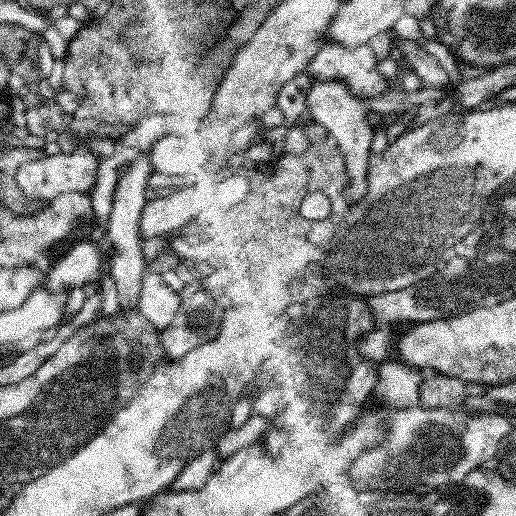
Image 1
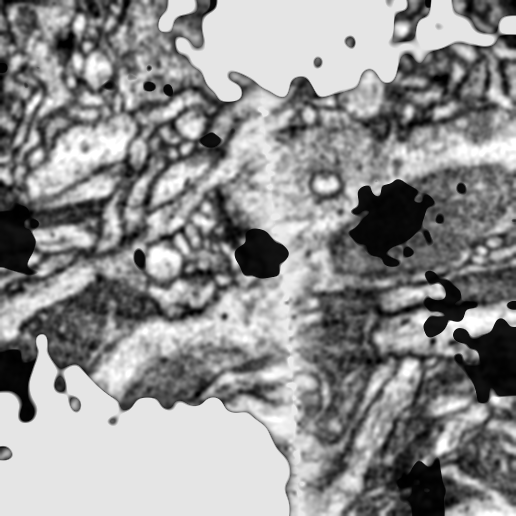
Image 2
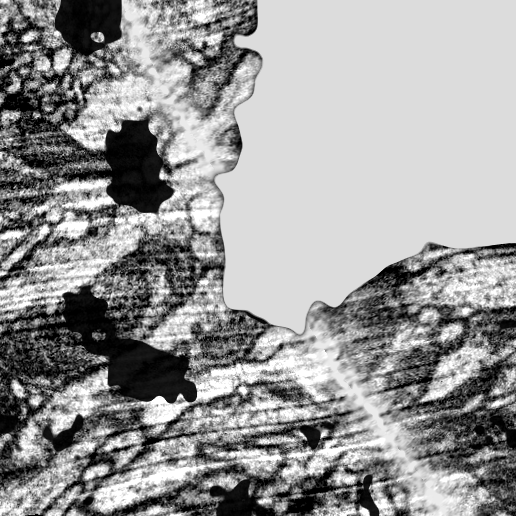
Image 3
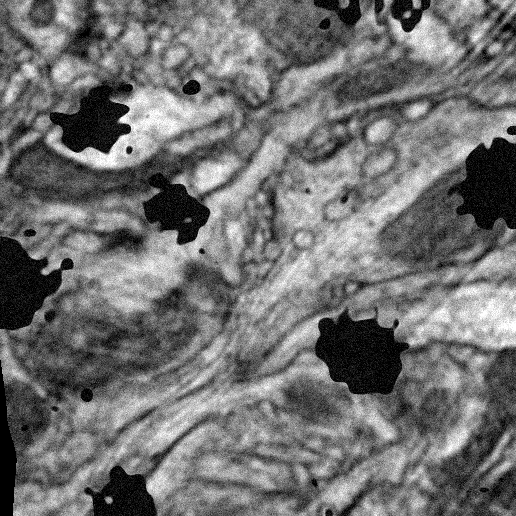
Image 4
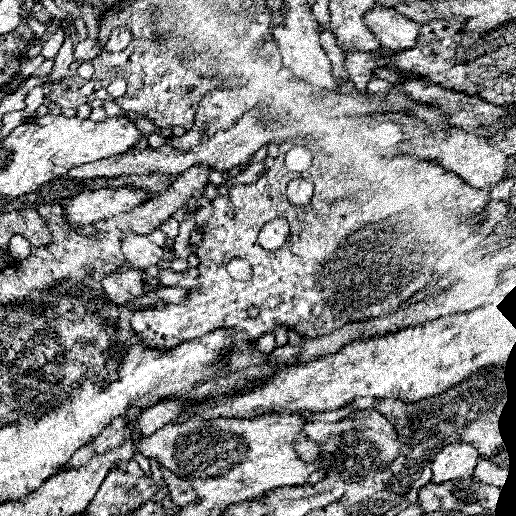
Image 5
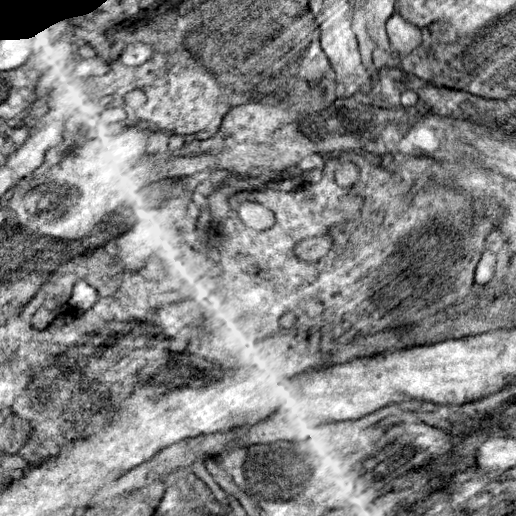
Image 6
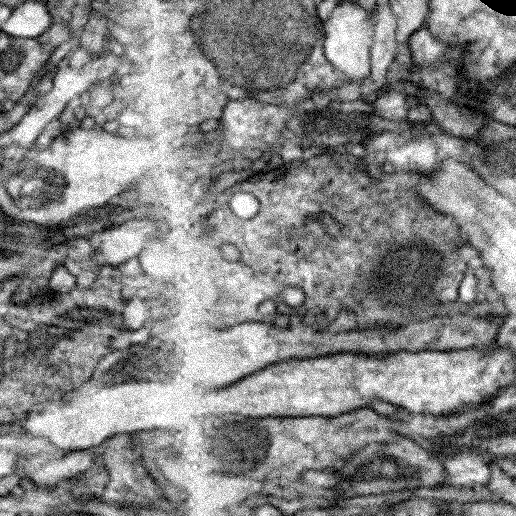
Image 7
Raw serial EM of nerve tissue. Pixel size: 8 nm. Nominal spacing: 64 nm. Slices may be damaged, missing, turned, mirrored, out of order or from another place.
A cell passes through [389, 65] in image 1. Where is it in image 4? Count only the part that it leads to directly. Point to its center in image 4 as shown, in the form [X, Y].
[494, 47]

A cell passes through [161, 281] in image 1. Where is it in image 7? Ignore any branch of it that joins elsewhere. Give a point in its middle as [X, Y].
[163, 264]

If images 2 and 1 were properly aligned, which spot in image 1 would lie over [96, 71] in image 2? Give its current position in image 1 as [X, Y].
[41, 116]

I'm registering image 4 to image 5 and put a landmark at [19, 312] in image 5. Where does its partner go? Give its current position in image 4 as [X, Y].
[139, 287]

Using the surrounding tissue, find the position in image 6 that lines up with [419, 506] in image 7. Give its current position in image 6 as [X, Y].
[458, 491]

